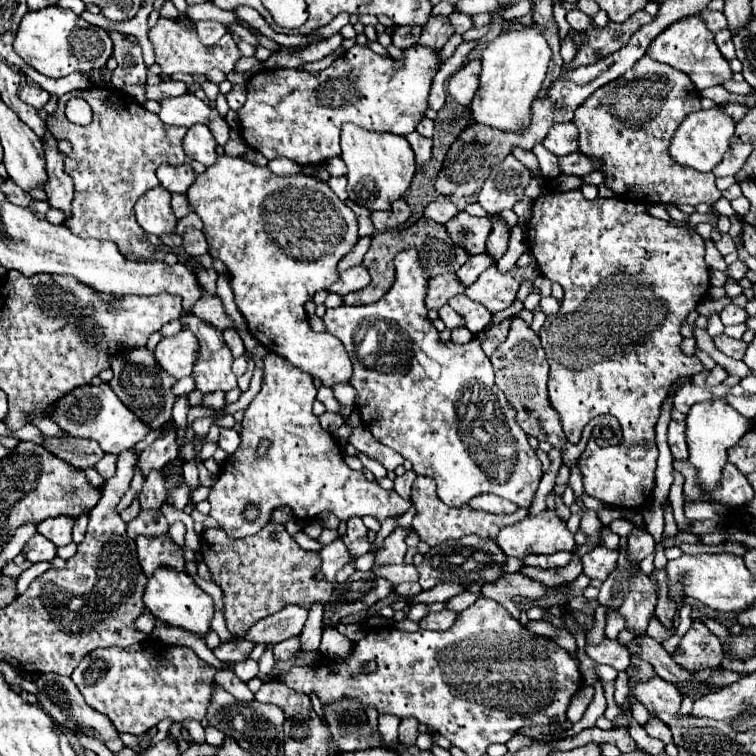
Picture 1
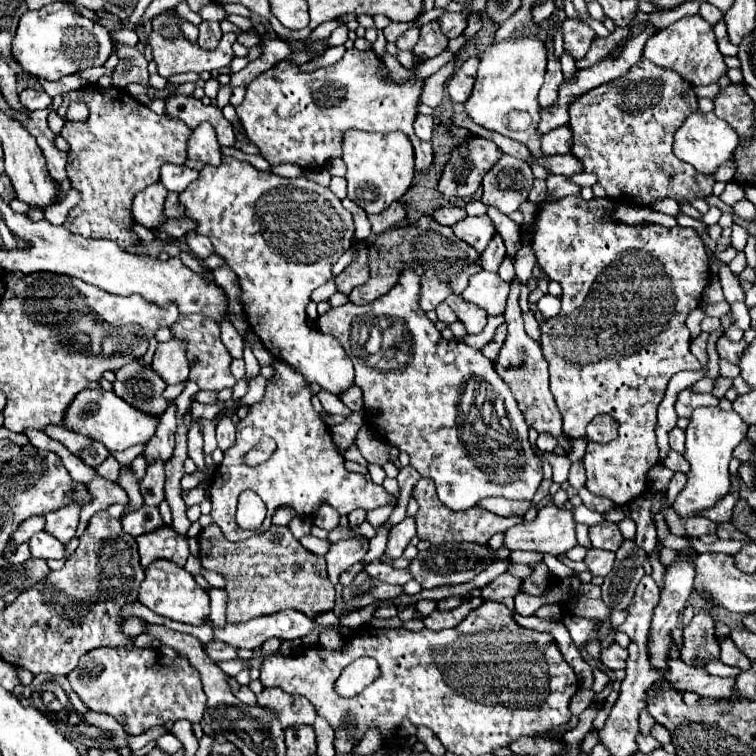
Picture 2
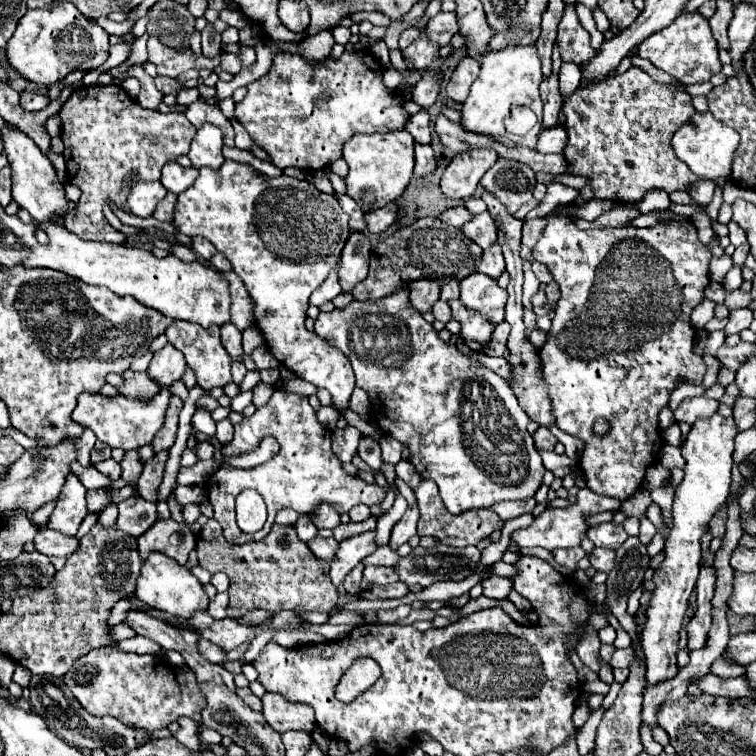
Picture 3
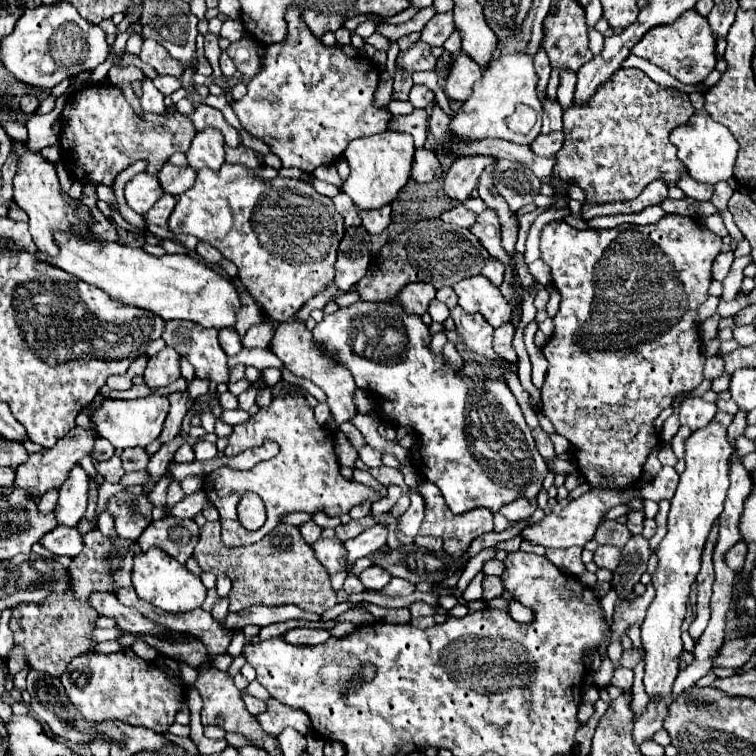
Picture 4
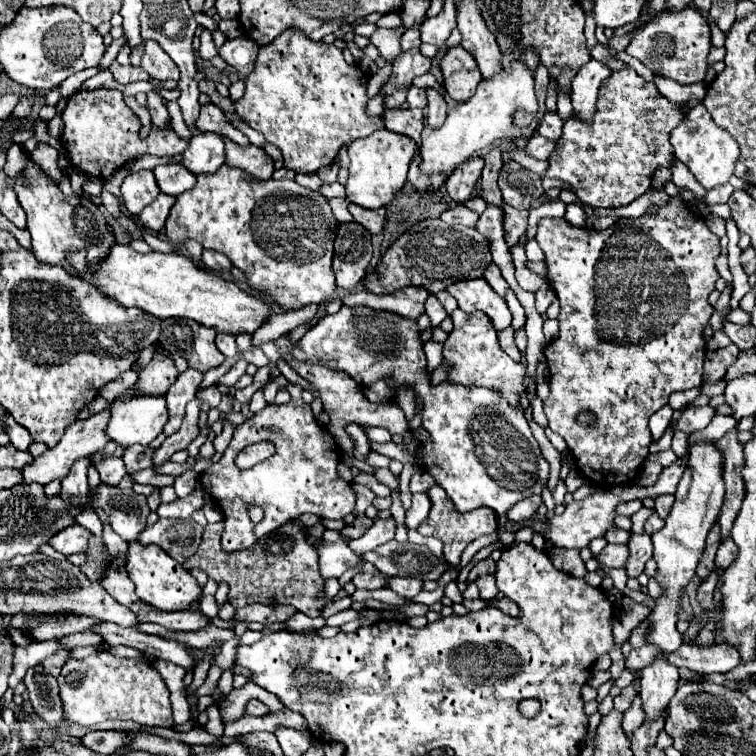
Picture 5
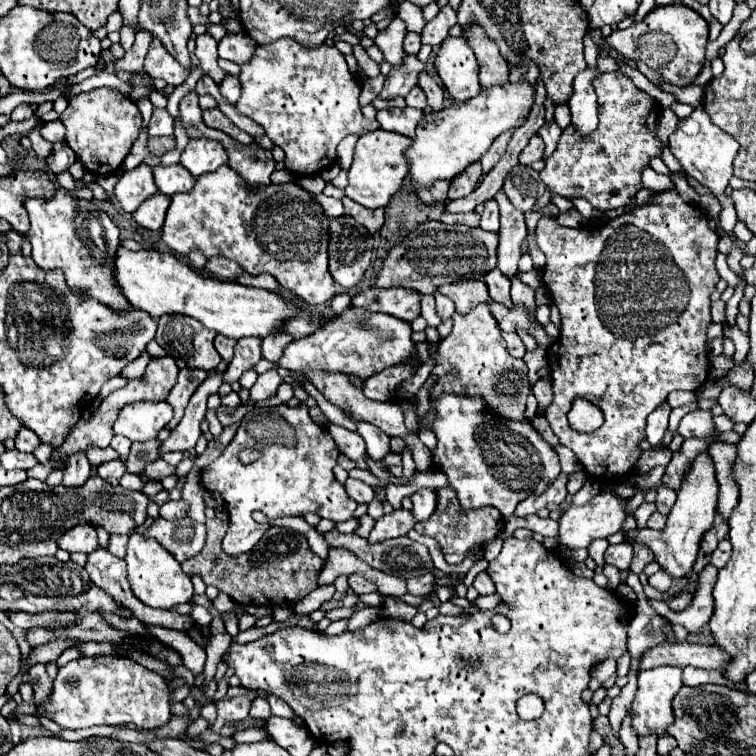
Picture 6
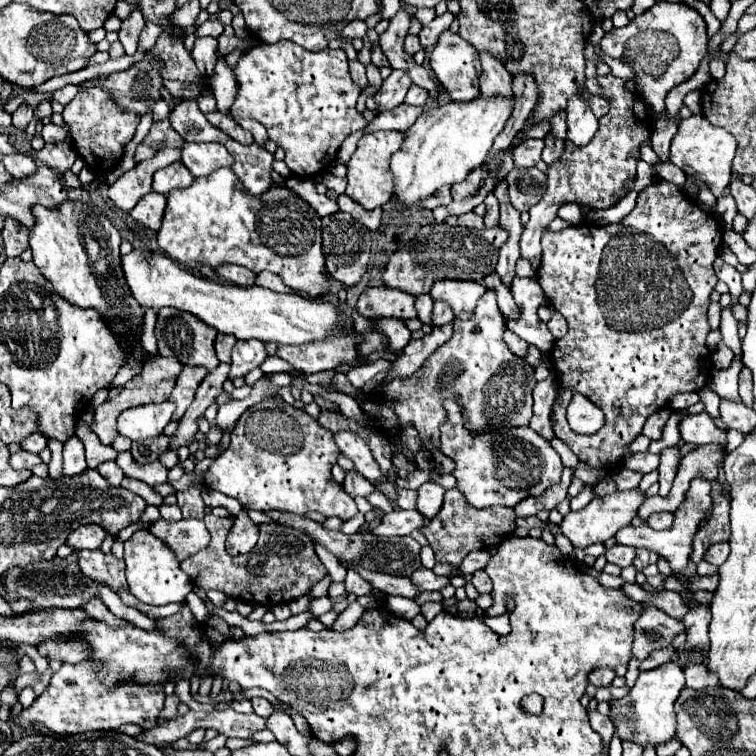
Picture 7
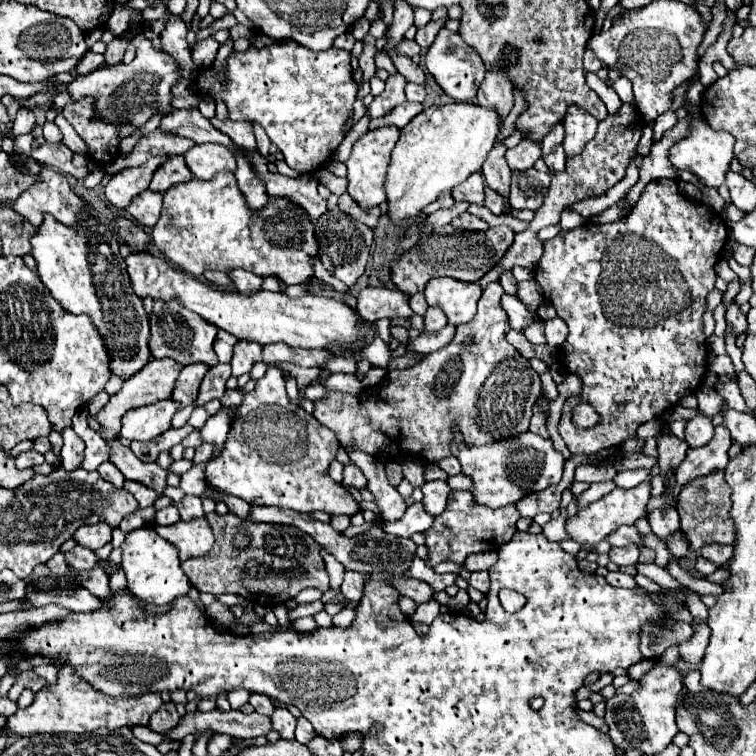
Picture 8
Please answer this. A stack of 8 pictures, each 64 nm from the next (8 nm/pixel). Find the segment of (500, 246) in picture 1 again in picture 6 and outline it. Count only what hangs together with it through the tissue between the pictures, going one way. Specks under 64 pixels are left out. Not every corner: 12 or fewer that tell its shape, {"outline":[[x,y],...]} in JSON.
{"outline":[[490,270],[482,280],[488,292],[510,310],[514,308],[510,298],[510,280]]}

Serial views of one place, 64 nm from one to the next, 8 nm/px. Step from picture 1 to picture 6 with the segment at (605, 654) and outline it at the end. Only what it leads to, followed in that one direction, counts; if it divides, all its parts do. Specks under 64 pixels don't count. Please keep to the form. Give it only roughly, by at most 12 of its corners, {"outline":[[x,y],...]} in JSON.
{"outline":[[664,642],[642,656],[640,670],[662,664],[722,672],[718,646]]}

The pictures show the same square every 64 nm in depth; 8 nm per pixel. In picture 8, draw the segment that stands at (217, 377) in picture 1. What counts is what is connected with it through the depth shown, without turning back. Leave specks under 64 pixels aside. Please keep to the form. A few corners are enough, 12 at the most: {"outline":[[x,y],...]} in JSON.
{"outline":[[154,300],[150,352],[180,364],[216,366],[218,328]]}

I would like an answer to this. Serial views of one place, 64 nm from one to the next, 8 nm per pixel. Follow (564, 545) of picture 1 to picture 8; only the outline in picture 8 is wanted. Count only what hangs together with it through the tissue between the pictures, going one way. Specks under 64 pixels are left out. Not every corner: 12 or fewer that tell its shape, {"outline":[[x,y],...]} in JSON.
{"outline":[[650,482],[614,488],[566,520],[578,544],[646,518]]}

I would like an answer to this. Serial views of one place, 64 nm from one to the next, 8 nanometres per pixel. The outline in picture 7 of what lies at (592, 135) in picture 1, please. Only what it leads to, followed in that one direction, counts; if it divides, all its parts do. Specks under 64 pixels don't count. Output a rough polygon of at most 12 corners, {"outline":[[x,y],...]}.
{"outline":[[622,78],[586,80],[610,100],[594,138],[566,142],[530,208],[520,258],[568,204],[608,208],[636,174],[652,116]]}

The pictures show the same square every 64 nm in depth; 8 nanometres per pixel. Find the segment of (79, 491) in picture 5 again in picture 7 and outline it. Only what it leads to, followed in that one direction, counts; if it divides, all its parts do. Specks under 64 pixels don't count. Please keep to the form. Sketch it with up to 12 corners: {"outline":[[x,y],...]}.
{"outline":[[74,434],[64,442],[64,476],[86,466],[84,444]]}

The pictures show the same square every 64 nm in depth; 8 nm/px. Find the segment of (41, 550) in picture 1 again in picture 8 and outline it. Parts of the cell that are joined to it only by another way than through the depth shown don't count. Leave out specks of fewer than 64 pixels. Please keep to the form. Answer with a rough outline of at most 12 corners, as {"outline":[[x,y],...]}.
{"outline":[[90,524],[76,530],[74,540],[98,550],[112,540],[108,524]]}

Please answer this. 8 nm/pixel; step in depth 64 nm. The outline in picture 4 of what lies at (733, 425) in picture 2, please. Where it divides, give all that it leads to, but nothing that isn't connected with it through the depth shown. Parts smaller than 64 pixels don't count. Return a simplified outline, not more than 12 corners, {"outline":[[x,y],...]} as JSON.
{"outline":[[712,422],[686,470],[656,548],[642,624],[644,688],[672,696],[680,624],[704,542],[724,508],[732,446]]}

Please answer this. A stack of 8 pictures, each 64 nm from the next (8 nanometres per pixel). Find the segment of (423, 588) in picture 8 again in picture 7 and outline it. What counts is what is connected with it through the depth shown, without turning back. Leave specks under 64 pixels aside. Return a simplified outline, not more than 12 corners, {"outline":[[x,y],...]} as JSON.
{"outline":[[342,562],[356,570],[376,590],[400,594],[406,598],[420,596],[420,588],[406,576],[368,572],[354,564]]}

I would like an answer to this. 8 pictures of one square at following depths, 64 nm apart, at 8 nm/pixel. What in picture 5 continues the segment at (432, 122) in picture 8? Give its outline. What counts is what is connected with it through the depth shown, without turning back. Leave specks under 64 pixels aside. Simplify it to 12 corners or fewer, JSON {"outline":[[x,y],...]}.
{"outline":[[534,74],[482,80],[422,130],[422,172],[446,174],[494,140],[538,129]]}

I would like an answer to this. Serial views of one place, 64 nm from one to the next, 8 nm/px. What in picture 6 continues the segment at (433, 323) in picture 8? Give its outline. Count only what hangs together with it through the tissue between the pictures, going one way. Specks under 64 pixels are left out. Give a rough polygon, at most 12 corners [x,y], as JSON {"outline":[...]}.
{"outline":[[436,292],[436,312],[442,322],[454,314],[454,302]]}

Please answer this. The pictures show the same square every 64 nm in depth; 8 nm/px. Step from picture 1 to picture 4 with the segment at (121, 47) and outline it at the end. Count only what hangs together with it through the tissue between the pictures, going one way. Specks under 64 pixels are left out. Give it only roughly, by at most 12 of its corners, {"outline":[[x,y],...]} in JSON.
{"outline":[[146,78],[142,82],[142,108],[166,114],[164,94]]}

